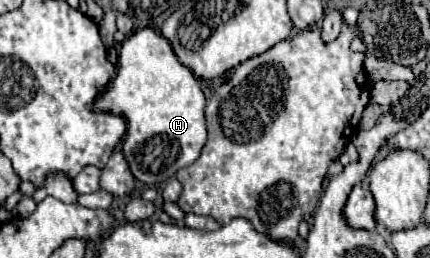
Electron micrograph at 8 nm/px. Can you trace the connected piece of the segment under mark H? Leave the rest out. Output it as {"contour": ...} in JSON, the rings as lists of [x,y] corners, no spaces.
{"contour":[[[153,28],[137,30],[123,40],[121,52],[119,52],[117,74],[109,82],[105,92],[97,98],[95,110],[113,112],[127,120],[127,136],[123,142],[123,154],[131,166],[133,176],[139,182],[149,184],[149,186],[153,184],[159,186],[167,182],[169,178],[173,178],[177,170],[193,164],[199,158],[201,148],[207,142],[207,128],[205,128],[205,114],[203,114],[205,94],[199,82],[195,80],[195,76],[189,72],[189,68],[185,68],[177,60],[175,52],[171,50],[169,40],[165,40]]]}

